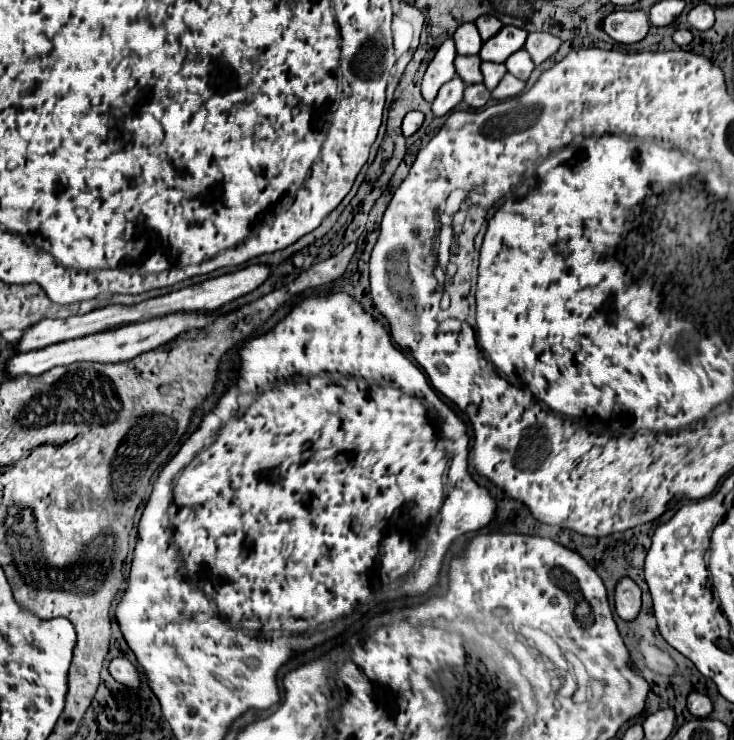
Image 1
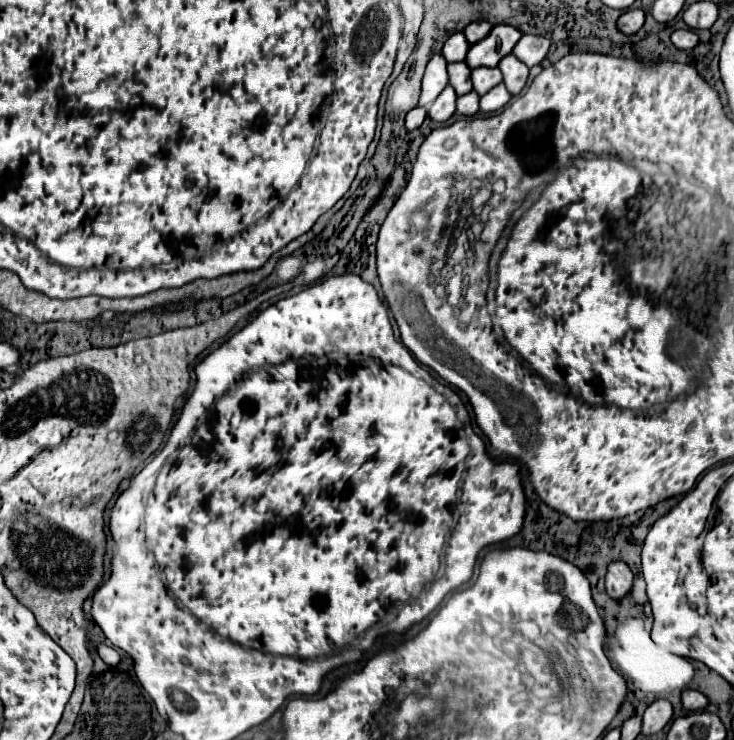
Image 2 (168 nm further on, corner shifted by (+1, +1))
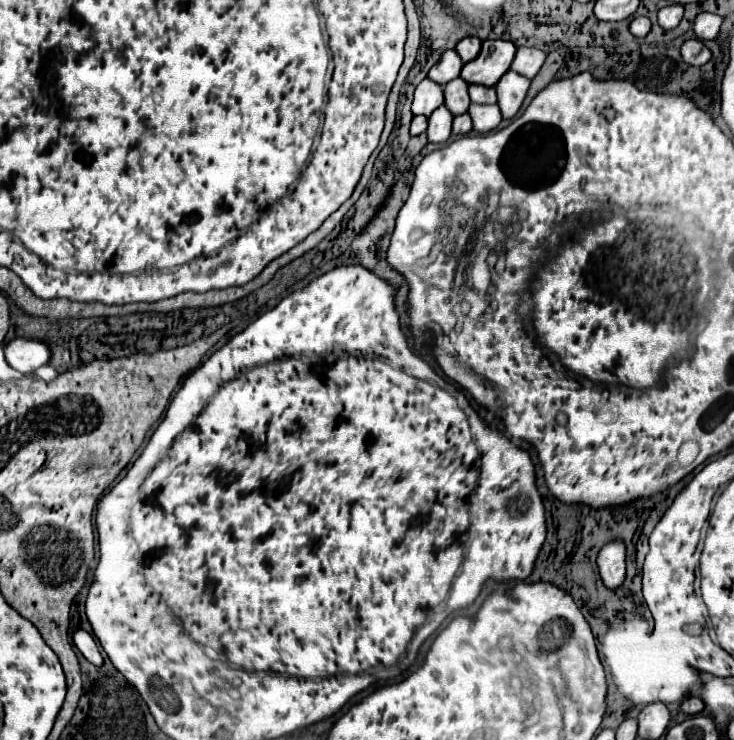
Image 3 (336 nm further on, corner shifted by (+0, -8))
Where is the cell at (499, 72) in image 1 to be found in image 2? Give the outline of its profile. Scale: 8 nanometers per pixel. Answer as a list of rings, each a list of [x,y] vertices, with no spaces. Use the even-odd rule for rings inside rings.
[[[481,66],[481,68],[475,68],[471,72],[471,80],[473,80],[473,88],[483,96],[487,94],[493,86],[497,86],[501,82],[503,74],[501,70],[495,66],[495,68],[487,68],[487,66]]]

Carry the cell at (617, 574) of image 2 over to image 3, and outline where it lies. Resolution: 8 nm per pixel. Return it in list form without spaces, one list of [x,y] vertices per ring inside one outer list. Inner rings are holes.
[[[612,539],[600,549],[596,563],[606,587],[616,589],[624,581],[626,575],[624,559],[626,559],[626,545],[622,539]]]

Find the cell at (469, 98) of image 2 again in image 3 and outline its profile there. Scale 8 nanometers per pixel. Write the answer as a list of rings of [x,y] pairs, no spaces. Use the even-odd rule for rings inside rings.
[[[468,113],[454,117],[452,133],[456,133],[456,135],[466,135],[466,133],[470,133],[470,131],[472,131],[472,119],[470,119]]]

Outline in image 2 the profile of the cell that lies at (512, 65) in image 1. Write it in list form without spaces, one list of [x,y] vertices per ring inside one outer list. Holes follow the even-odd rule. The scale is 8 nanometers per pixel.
[[[513,54],[505,56],[505,58],[499,62],[499,68],[501,68],[501,72],[503,72],[503,82],[505,82],[507,90],[517,96],[517,94],[525,88],[525,84],[527,84],[529,68],[527,68],[519,58],[515,58]]]

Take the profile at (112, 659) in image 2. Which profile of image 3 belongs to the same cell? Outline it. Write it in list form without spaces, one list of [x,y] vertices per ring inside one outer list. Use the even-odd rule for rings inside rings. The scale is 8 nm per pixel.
[[[76,629],[76,631],[72,633],[72,641],[74,641],[74,645],[78,647],[78,651],[80,651],[92,665],[96,665],[96,667],[102,665],[104,659],[102,659],[102,655],[100,655],[100,651],[98,651],[98,645],[96,645],[94,637],[92,637],[88,631]]]

